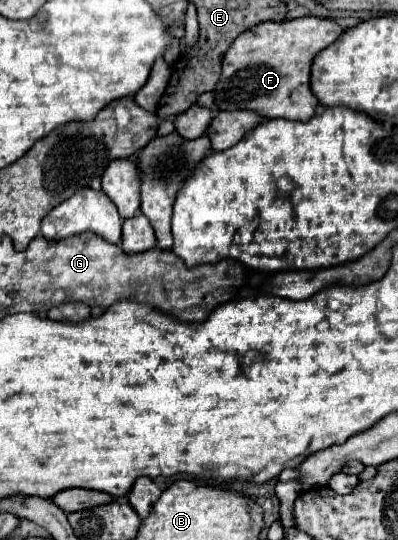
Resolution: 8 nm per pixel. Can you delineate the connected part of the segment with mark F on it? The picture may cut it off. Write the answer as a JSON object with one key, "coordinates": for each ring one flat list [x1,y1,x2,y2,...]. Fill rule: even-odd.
{"coordinates":[[299,17,287,21,267,21,247,33,241,33,227,49,223,57,223,71,219,85,215,85,213,97,219,111,237,111,247,109,259,113,263,119,291,119,291,121,309,121,317,111,317,97,311,93,309,75,311,75,311,61,313,57,323,51,327,45,337,41,345,29,339,27,335,21,321,19,321,17]]}

